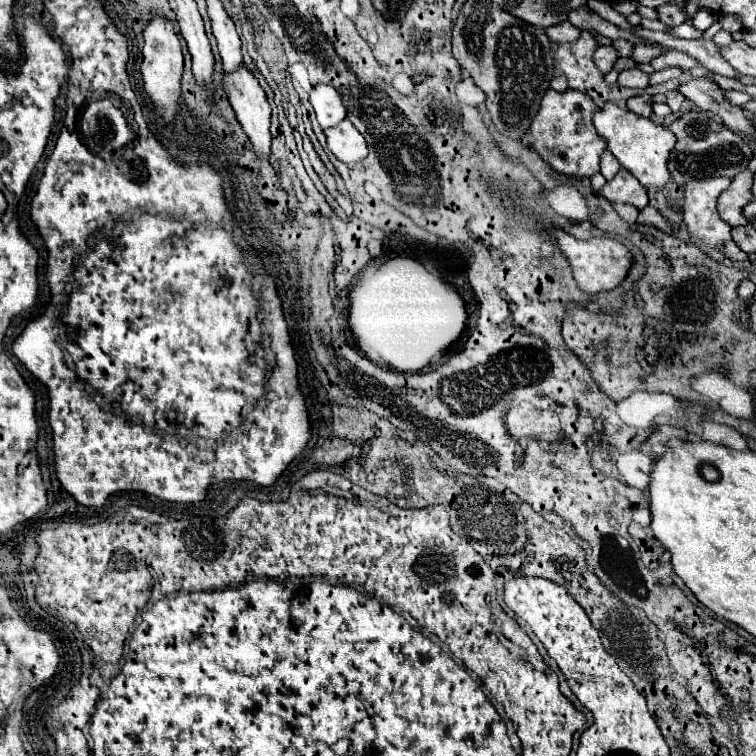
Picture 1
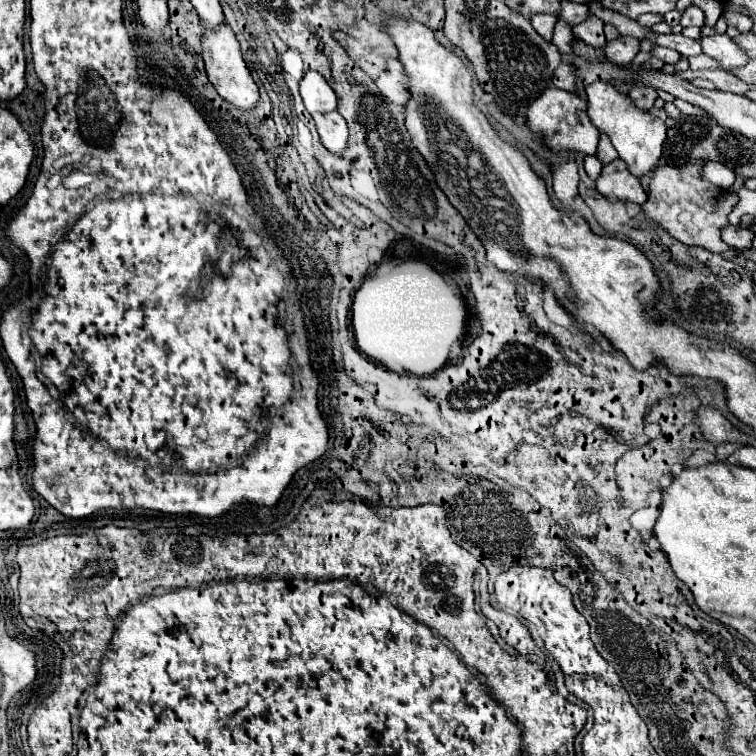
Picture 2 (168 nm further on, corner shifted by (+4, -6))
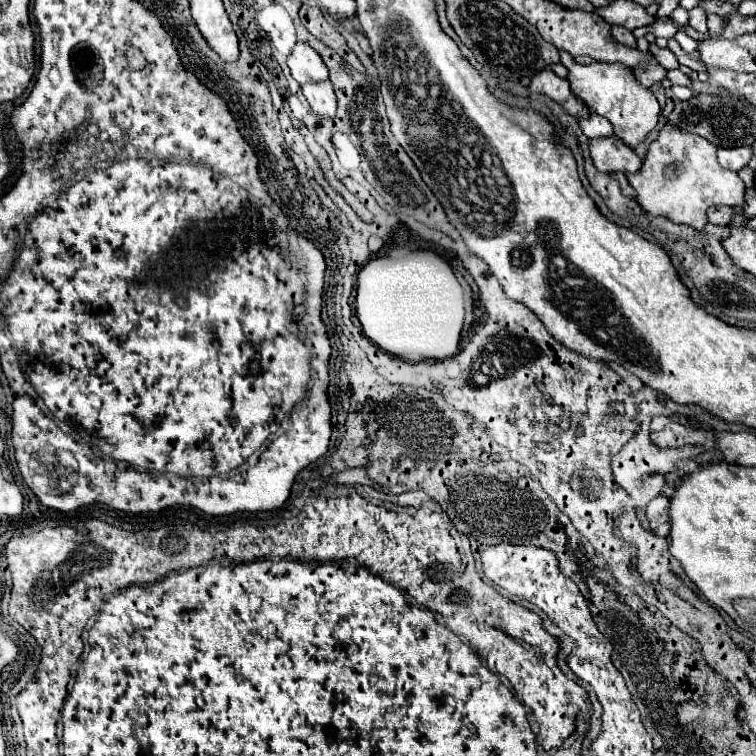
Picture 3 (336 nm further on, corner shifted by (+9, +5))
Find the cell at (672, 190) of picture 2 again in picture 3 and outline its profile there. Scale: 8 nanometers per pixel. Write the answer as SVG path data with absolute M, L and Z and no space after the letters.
M671 124L663 126L663 130L659 132L659 138L651 142L647 150L647 158L641 170L635 174L627 174L627 180L637 190L637 202L645 212L653 216L665 216L671 222L687 224L697 230L703 230L707 226L707 210L711 206L723 204L731 208L743 208L745 204L745 184L735 172L729 172L721 168L721 164L717 164L717 146L713 146L709 140L701 136L677 130Z

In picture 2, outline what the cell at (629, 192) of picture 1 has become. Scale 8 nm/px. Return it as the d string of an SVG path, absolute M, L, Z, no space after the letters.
M614 159L612 163L604 165L602 167L602 173L600 177L596 179L596 189L604 195L604 197L616 197L620 201L632 201L632 203L638 203L642 205L646 201L646 193L640 185L640 179L636 179L630 171L628 171L628 165L622 161L622 159Z

